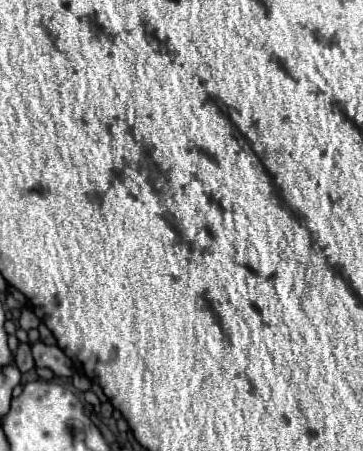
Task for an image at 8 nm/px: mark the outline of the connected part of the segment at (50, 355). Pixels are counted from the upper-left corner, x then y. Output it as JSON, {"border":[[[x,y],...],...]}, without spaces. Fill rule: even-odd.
{"border":[[[43,342],[33,344],[35,366],[43,366],[55,372],[55,376],[73,376],[71,360],[63,354],[59,346],[47,346]]]}

